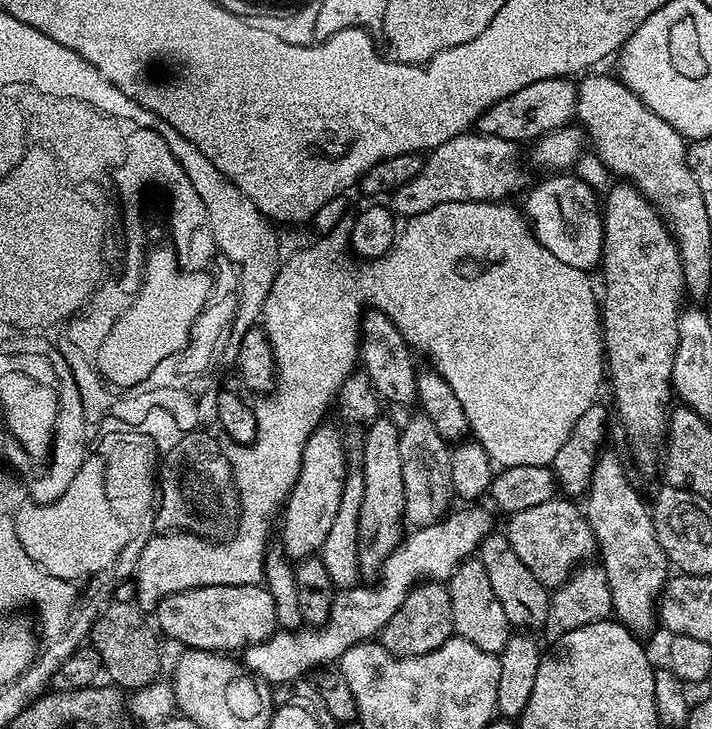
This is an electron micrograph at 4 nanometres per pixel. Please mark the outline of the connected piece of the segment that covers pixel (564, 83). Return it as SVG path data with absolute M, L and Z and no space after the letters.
M555 76L542 82L530 82L530 86L522 86L522 90L510 94L510 98L502 98L482 113L478 121L479 131L494 138L535 142L542 136L557 132L559 128L569 127L576 115L577 85L572 83L571 79Z

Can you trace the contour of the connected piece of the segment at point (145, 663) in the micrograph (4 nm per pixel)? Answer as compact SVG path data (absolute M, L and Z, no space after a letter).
M120 582L116 588L116 600L108 604L90 624L90 647L101 659L103 675L109 676L111 683L121 690L146 688L157 683L160 672L160 644L153 625L144 621L145 613L139 603L133 602L136 585L132 582Z

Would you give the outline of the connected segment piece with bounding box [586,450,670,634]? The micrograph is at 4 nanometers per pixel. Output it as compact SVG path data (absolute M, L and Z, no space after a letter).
M609 450L601 451L594 466L592 483L588 485L586 493L586 515L596 536L599 563L606 570L606 578L610 582L612 595L612 610L615 619L633 634L648 632L658 624L658 601L665 584L670 579L670 565L668 556L658 542L658 534L654 530L652 513L646 500L636 493L634 485L628 481L628 472L624 464Z

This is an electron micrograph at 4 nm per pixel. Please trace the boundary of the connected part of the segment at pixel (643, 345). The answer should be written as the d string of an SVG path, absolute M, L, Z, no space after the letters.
M616 182L608 188L602 200L602 215L604 218L604 255L602 257L602 269L604 268L604 292L602 288L602 331L604 334L604 350L606 353L606 372L610 377L610 388L616 391L616 412L624 423L624 432L632 443L632 452L636 455L636 464L640 468L652 468L661 463L662 449L666 444L666 433L670 419L669 405L673 403L672 371L674 370L674 354L678 350L678 318L682 311L682 305L686 300L684 286L684 270L682 258L676 245L676 240L668 231L668 225L658 215L652 203L641 194L633 184Z

